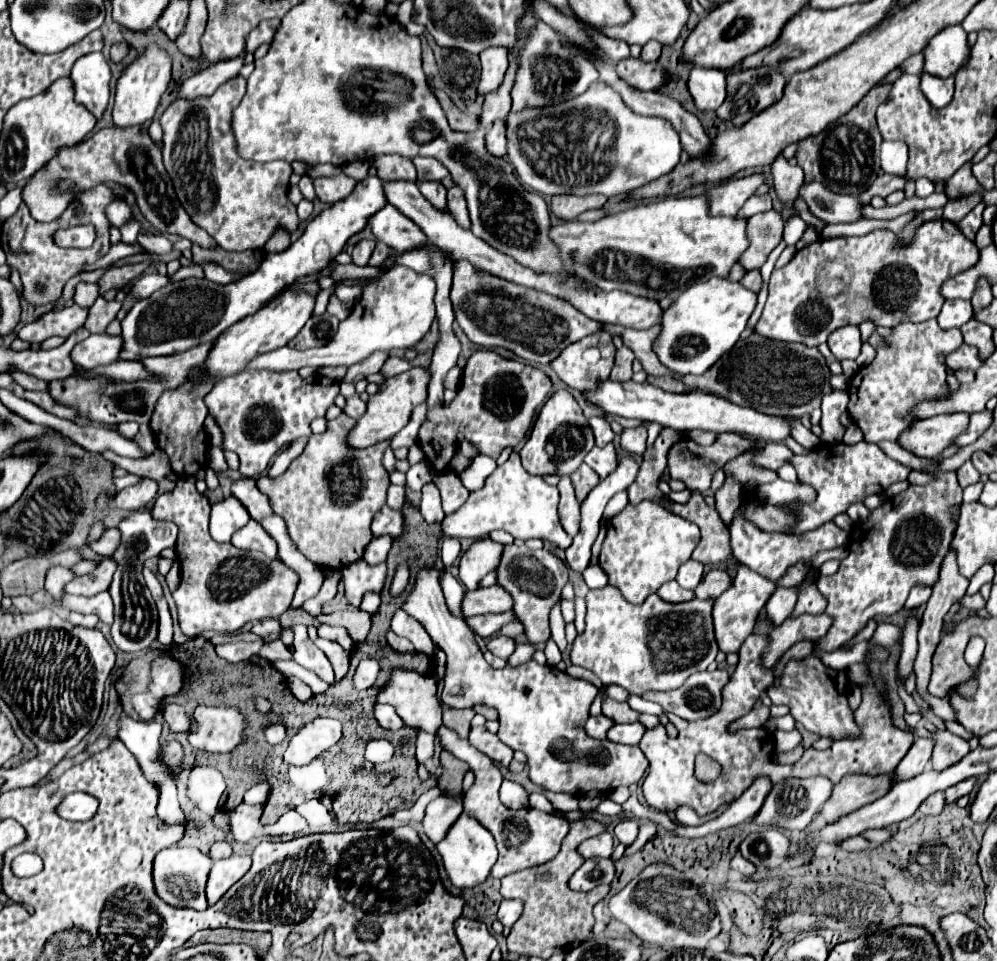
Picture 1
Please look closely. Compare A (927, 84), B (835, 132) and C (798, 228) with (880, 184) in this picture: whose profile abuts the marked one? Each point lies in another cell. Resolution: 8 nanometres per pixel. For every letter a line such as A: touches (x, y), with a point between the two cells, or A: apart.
A: apart
B: touches (867, 187)
C: apart

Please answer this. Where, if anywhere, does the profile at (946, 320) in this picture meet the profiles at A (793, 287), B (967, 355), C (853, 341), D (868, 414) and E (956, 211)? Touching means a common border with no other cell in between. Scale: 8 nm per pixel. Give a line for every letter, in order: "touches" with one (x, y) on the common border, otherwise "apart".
A: touches (940, 310)
B: apart
C: apart
D: touches (946, 329)
E: apart

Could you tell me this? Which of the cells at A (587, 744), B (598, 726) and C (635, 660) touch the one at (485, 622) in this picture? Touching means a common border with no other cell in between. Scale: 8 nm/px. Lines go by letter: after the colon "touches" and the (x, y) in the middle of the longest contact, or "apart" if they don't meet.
A: touches (468, 627)
B: apart
C: apart

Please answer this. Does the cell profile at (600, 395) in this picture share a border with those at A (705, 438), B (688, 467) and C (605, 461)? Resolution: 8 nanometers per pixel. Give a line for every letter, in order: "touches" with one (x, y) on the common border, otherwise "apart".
A: touches (705, 429)
B: touches (729, 432)
C: apart

